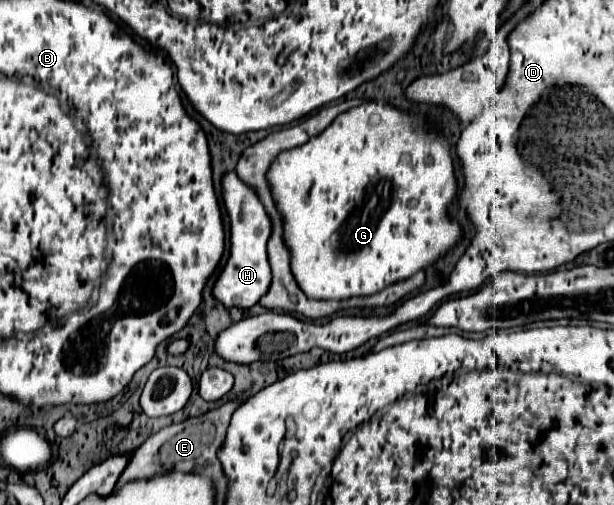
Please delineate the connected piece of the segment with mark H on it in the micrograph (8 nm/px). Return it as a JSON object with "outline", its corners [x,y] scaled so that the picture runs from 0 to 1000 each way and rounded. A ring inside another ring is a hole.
{"outline":[[[381,339],[368,343],[362,354],[362,390],[375,426],[375,509],[349,564],[349,580],[352,592],[358,592],[358,600],[365,600],[368,608],[404,612],[436,580],[443,560],[443,537],[433,497],[433,481],[443,461],[443,438],[420,382],[407,366],[401,366]]]}

